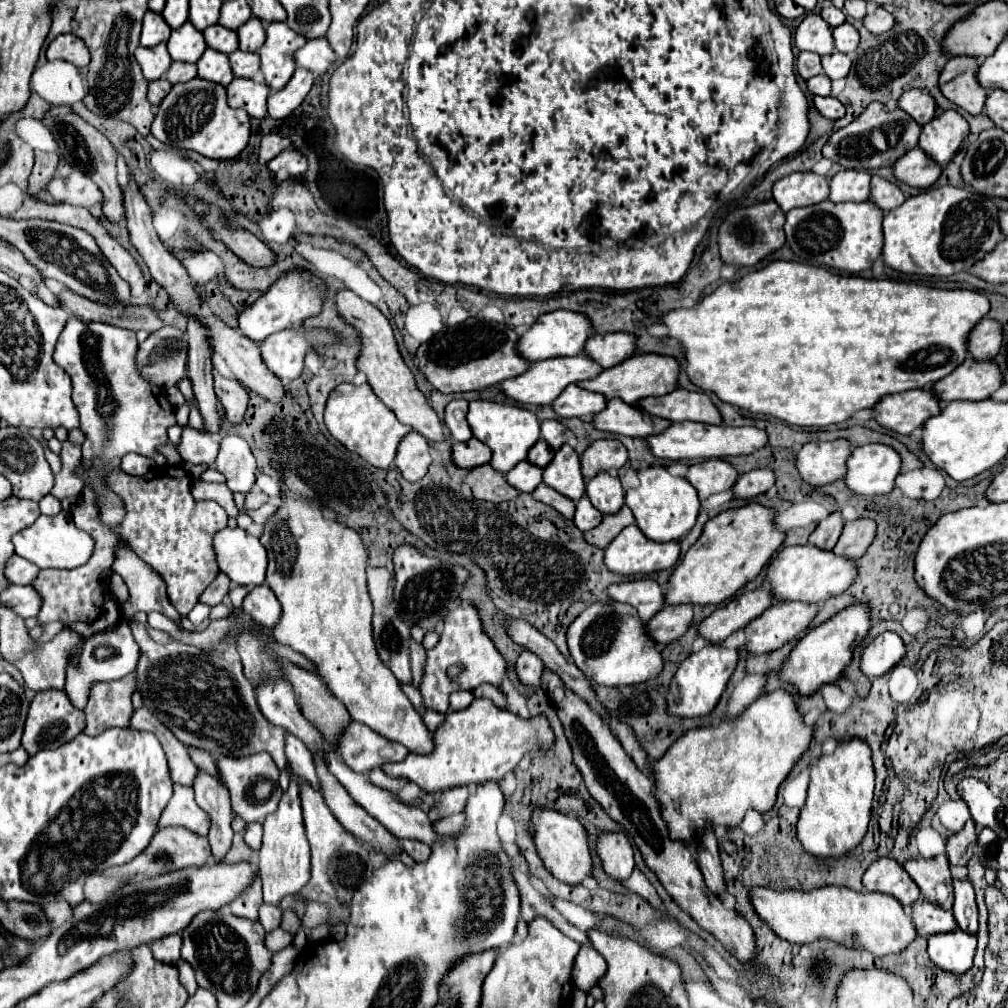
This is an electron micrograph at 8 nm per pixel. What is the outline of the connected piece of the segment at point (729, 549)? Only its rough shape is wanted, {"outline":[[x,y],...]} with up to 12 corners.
{"outline":[[727,509],[669,577],[665,603],[719,605],[781,547],[775,513]]}

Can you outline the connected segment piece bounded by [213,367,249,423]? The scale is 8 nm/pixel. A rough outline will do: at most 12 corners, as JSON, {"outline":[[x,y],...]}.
{"outline":[[213,367],[215,393],[227,419],[239,423],[247,401],[237,379],[223,377]]}

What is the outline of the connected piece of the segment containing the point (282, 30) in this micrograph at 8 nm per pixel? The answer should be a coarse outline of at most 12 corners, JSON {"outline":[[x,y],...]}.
{"outline":[[287,23],[265,25],[259,49],[265,83],[279,91],[305,45]]}

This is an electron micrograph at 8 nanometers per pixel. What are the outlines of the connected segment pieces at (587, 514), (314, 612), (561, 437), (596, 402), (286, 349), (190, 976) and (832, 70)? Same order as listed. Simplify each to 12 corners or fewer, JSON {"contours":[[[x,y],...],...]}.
{"contours":[[[587,497],[575,505],[573,523],[579,531],[597,527],[603,513]],[[287,471],[261,545],[273,639],[355,721],[413,753],[431,733],[371,635],[361,537]],[[559,421],[541,423],[541,439],[557,451],[567,441]],[[569,385],[553,403],[559,417],[599,413],[605,397]],[[279,331],[259,343],[261,359],[281,381],[297,379],[329,331]],[[179,959],[179,981],[189,995],[197,991],[197,981],[191,965]],[[839,51],[821,57],[823,73],[841,79],[849,73],[851,57]]]}

